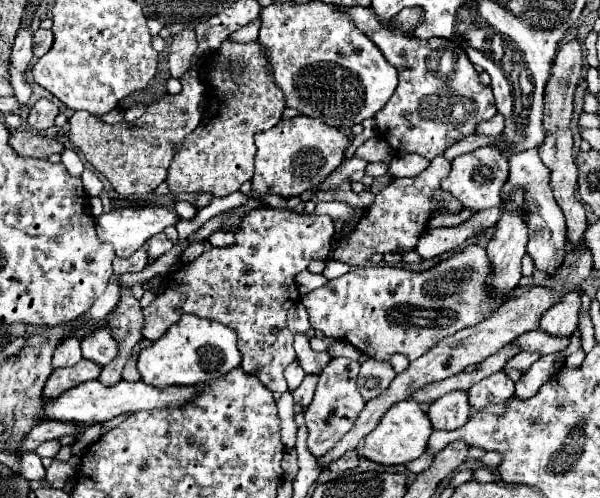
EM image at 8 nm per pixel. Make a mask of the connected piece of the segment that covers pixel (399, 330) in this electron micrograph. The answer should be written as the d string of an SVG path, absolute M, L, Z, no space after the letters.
M473 244L427 272L411 272L391 266L351 268L345 276L329 280L325 286L309 292L305 298L301 298L301 304L309 314L311 326L315 330L321 330L327 338L349 342L373 360L389 360L389 356L393 354L403 354L409 360L415 360L423 356L423 352L431 350L445 336L479 324L503 304L503 300L493 300L489 280L491 264L485 248Z

